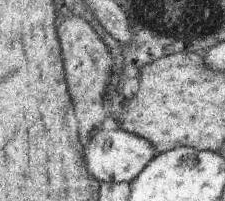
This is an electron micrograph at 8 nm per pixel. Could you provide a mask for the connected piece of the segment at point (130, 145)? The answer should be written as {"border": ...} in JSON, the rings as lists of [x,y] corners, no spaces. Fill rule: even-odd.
{"border":[[[123,130],[99,131],[85,149],[87,169],[91,169],[91,175],[103,183],[133,181],[147,167],[147,163],[159,155],[157,147],[153,147],[145,137]]]}

